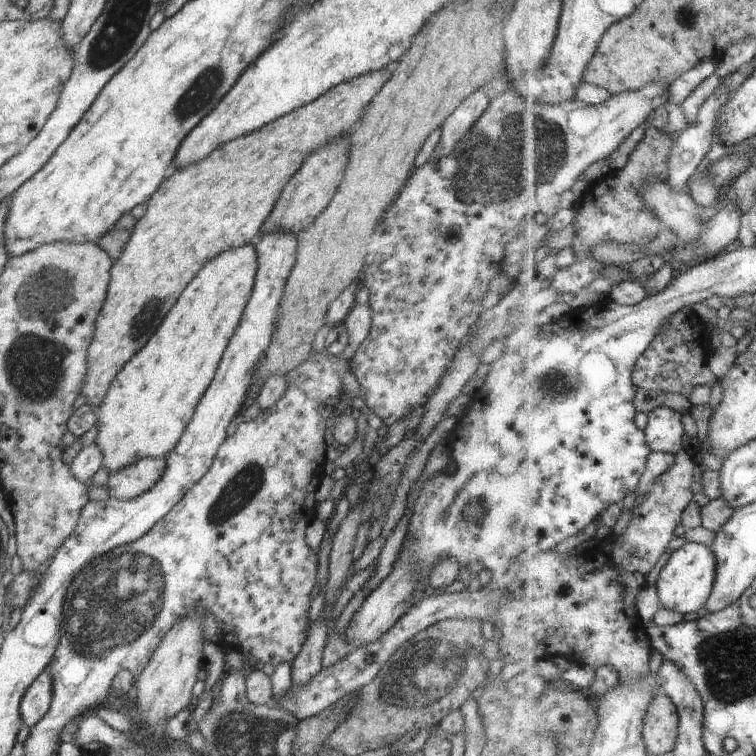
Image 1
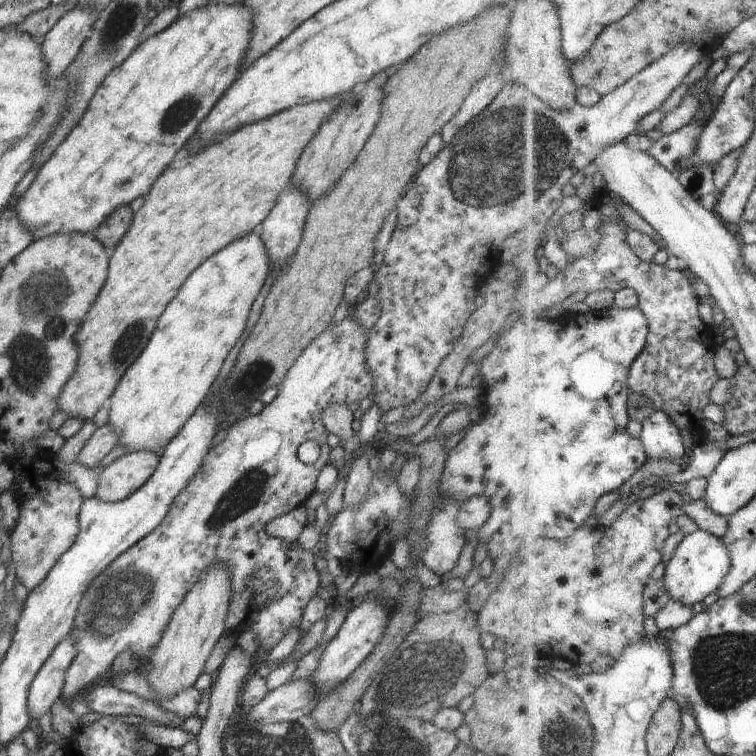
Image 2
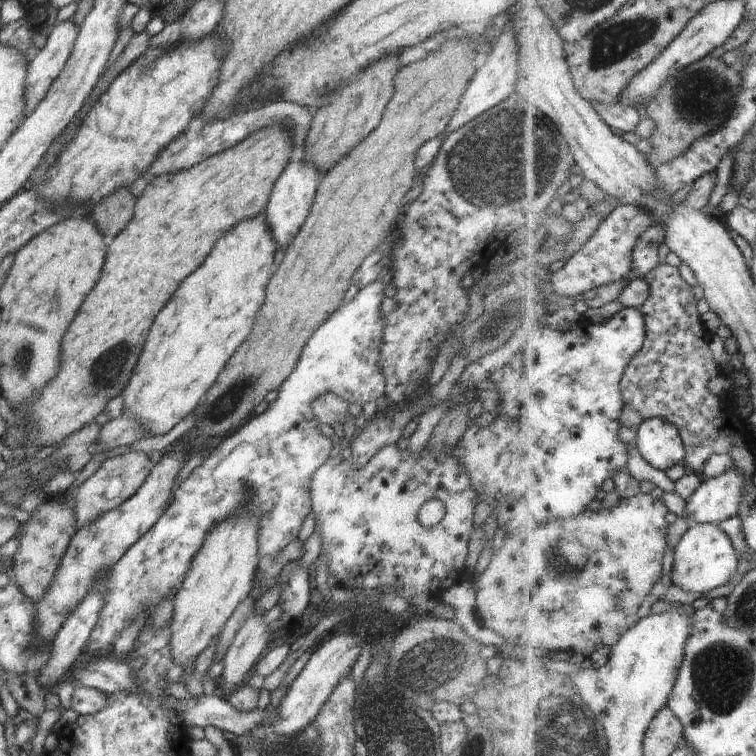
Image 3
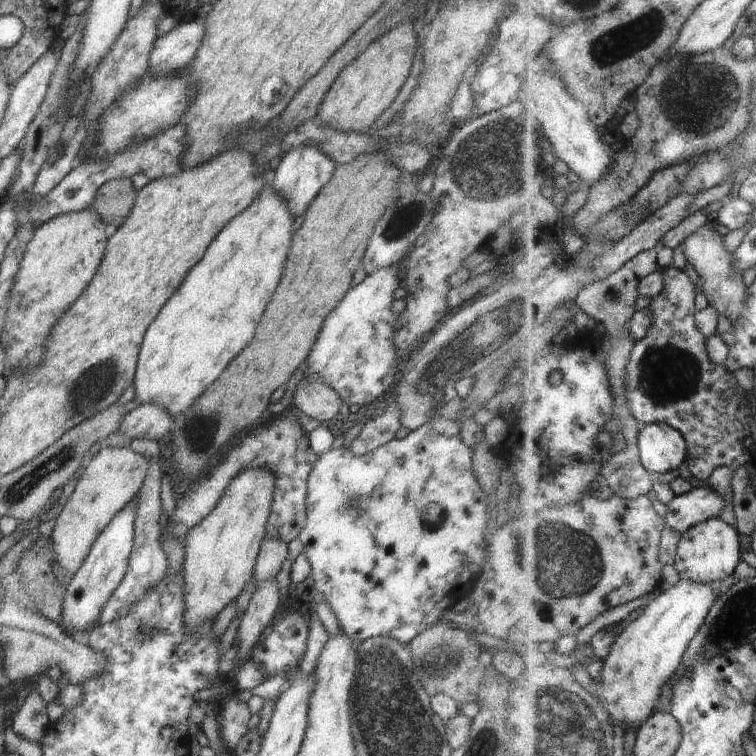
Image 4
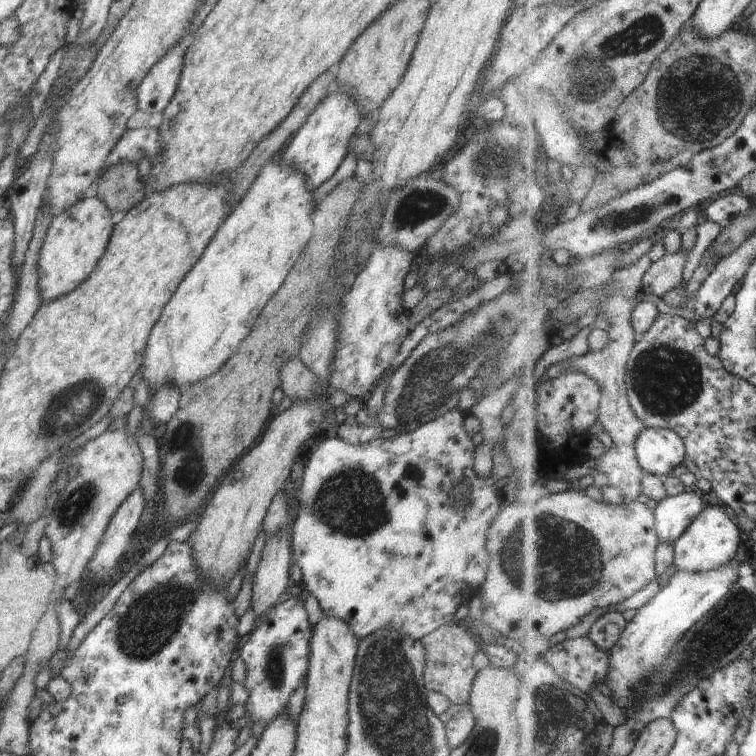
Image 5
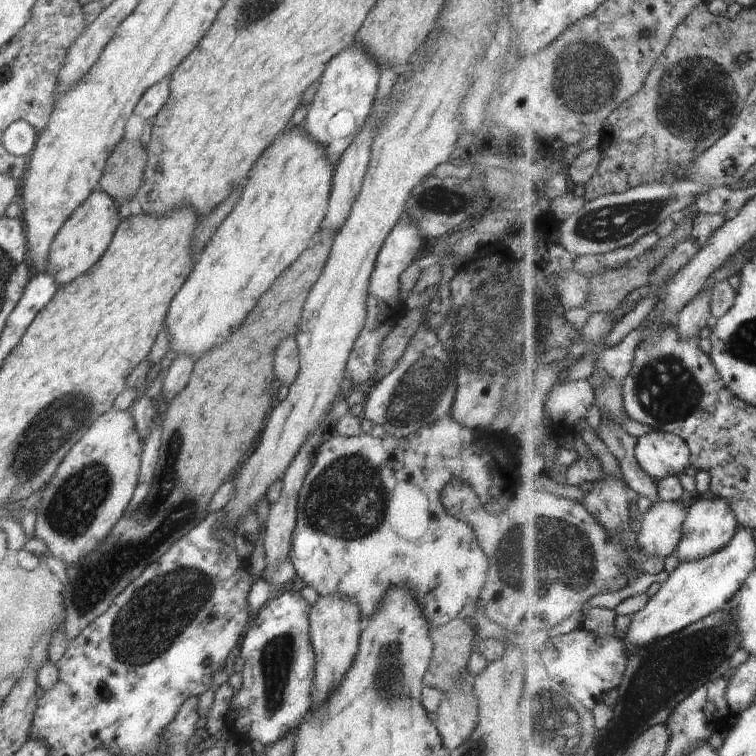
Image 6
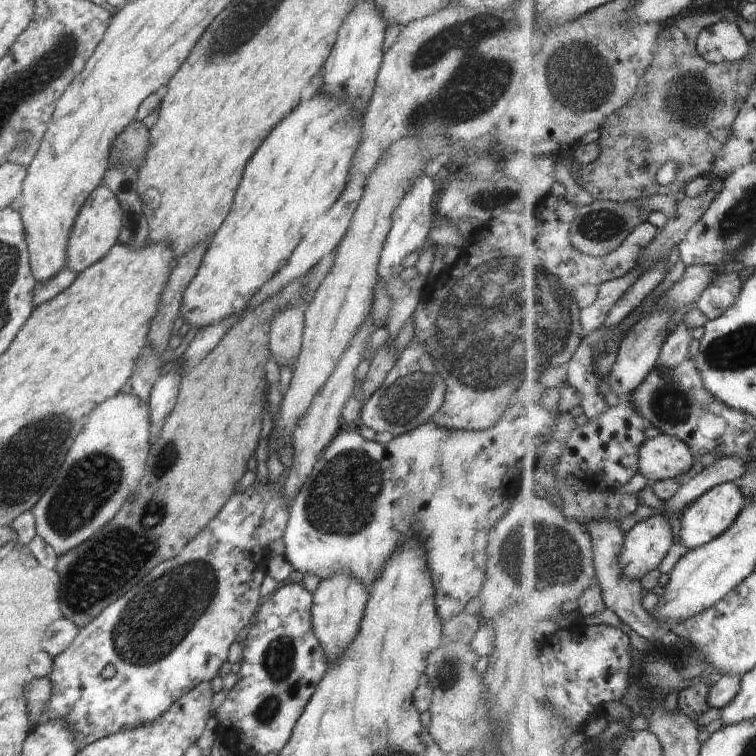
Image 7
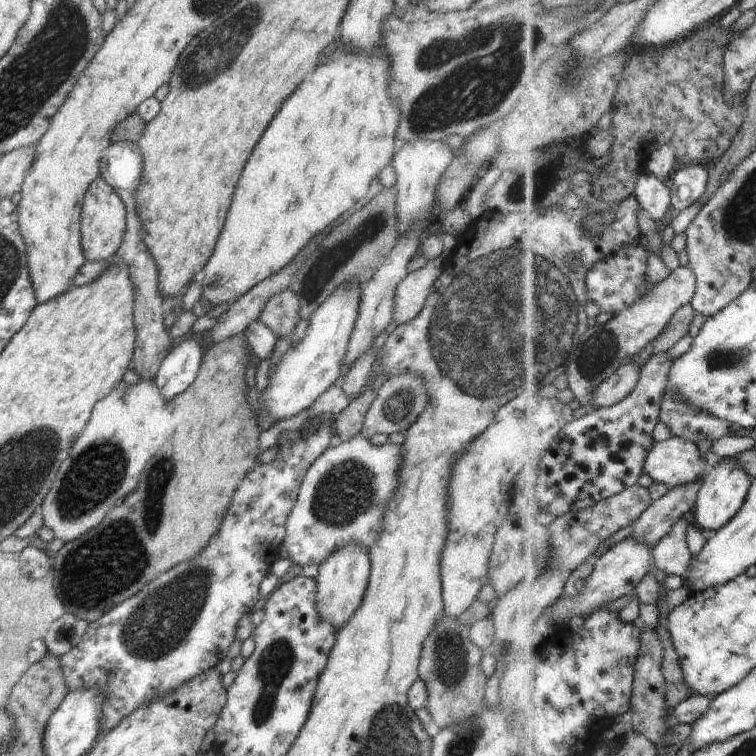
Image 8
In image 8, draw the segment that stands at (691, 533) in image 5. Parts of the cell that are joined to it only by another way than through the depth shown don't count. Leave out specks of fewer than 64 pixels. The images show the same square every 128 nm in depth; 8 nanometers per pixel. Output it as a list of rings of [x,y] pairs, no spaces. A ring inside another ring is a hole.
[[[722,459],[720,464],[714,468],[709,468],[703,480],[697,507],[691,516],[692,521],[695,521],[702,530],[706,530],[706,532],[711,534],[725,529],[741,513],[742,508],[749,500],[749,493],[753,488],[753,480],[754,478],[752,478],[752,475],[749,474],[742,463],[739,463],[736,459]]]

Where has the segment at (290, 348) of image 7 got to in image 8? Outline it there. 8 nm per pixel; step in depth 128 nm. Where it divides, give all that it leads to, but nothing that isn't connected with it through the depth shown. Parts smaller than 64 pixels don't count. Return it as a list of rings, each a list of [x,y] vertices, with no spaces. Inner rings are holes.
[[[288,289],[274,294],[263,307],[259,320],[266,324],[279,338],[289,336],[299,318],[299,301]]]

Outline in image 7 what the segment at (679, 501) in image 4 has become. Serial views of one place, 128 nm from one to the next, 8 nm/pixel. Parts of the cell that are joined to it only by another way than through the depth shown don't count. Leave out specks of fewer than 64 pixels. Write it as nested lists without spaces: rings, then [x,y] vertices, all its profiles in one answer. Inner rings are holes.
[[[656,512],[636,524],[626,536],[622,566],[630,578],[643,579],[646,574],[659,568],[674,548],[674,534],[669,517]]]

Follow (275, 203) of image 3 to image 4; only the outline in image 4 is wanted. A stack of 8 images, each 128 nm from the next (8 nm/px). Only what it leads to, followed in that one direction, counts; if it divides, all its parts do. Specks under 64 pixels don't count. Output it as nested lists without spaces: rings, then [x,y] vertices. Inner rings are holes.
[[[311,143],[300,144],[283,153],[274,163],[274,191],[282,195],[289,203],[294,216],[301,215],[309,208],[312,200],[330,183],[338,164],[329,158],[320,147]]]

